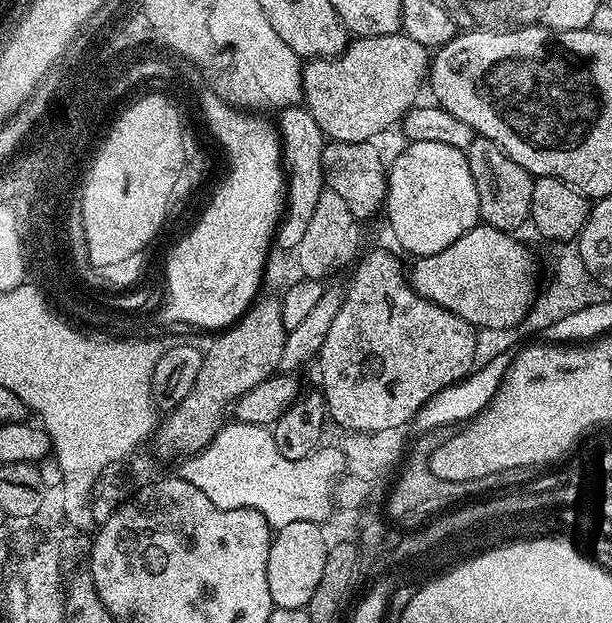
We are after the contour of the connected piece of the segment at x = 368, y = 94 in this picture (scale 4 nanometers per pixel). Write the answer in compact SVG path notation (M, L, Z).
M404 32L391 36L371 36L350 41L344 52L335 58L311 58L302 65L303 106L315 116L315 124L325 133L326 139L335 142L368 142L376 134L400 123L412 106L418 105L421 86L426 85L431 61L430 51L423 44L415 44Z

